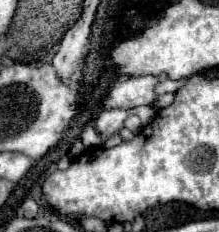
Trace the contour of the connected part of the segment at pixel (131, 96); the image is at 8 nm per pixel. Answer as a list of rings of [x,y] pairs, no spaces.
[[[139,76],[139,78],[127,78],[127,80],[117,80],[105,94],[101,108],[111,110],[111,108],[137,108],[145,104],[159,104],[161,108],[167,108],[175,94],[163,94],[155,96],[155,86],[157,86],[157,76]]]

